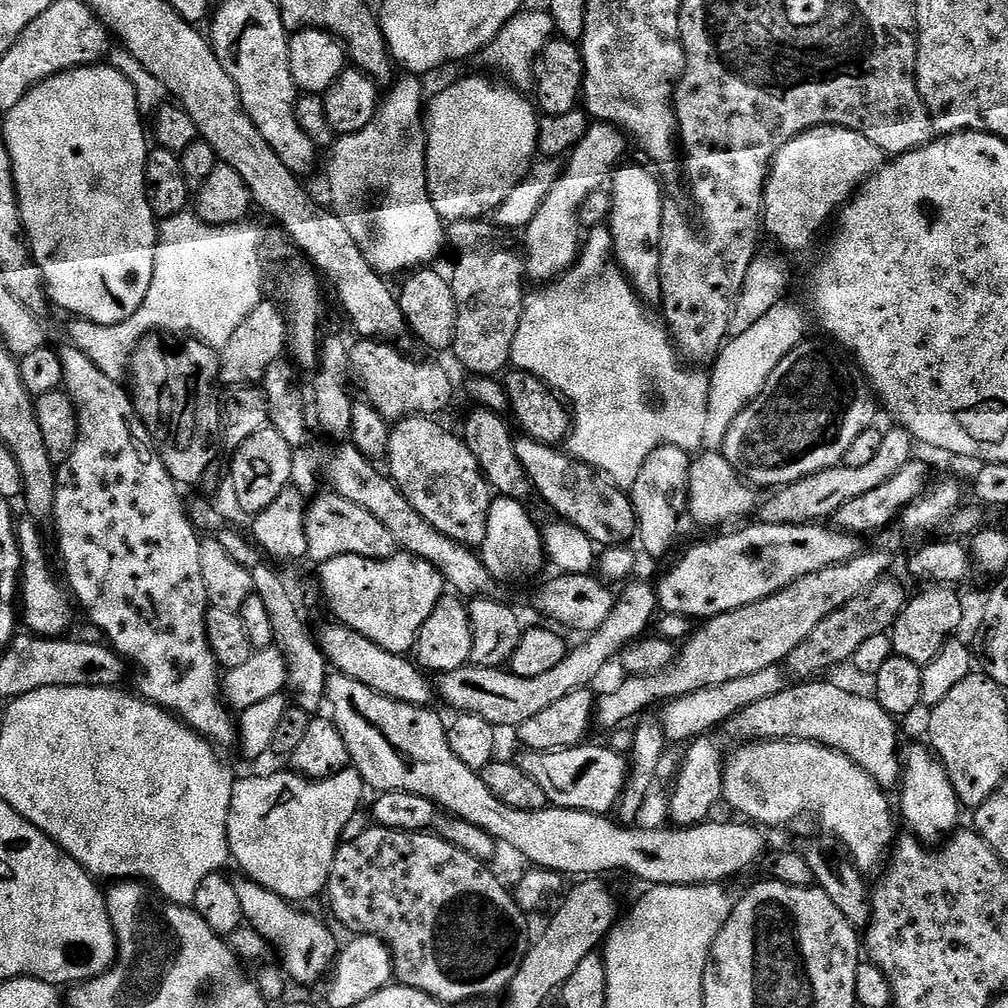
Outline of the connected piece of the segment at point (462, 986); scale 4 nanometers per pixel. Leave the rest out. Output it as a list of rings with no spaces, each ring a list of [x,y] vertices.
[[[371,826],[365,832],[357,834],[353,840],[345,839],[336,850],[334,866],[330,870],[326,897],[328,904],[332,907],[332,912],[336,915],[336,920],[344,928],[349,928],[356,936],[373,936],[378,938],[383,944],[388,946],[392,952],[392,970],[395,979],[403,987],[413,988],[427,996],[433,996],[438,1002],[445,1006],[452,1004],[464,1004],[467,1000],[476,1000],[479,996],[496,996],[508,987],[508,983],[518,974],[522,962],[526,958],[530,947],[530,936],[528,940],[528,920],[529,913],[520,909],[520,903],[516,901],[515,895],[511,891],[504,889],[504,884],[488,869],[489,865],[483,860],[474,858],[466,854],[466,850],[458,850],[450,842],[446,842],[442,837],[426,832],[403,832],[402,830],[390,830],[379,826]]]

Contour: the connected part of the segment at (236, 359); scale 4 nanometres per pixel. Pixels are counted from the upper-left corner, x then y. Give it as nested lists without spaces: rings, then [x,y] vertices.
[[[269,302],[259,304],[231,335],[229,344],[219,349],[220,384],[229,384],[227,387],[232,390],[259,385],[270,366],[285,355],[289,344],[290,329],[285,309]]]

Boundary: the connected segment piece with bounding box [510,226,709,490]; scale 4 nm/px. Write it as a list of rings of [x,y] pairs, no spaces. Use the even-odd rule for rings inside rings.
[[[596,226],[589,232],[592,233],[589,236],[587,233],[576,263],[559,278],[545,283],[541,287],[544,288],[541,292],[536,292],[533,296],[531,293],[527,297],[524,316],[520,320],[518,334],[514,338],[510,364],[513,369],[537,376],[543,384],[548,385],[553,392],[563,397],[570,405],[570,431],[566,437],[567,454],[576,460],[582,461],[582,463],[590,465],[597,472],[603,473],[617,487],[628,490],[631,489],[633,482],[638,478],[643,463],[646,462],[651,452],[656,448],[668,445],[670,447],[680,447],[682,451],[692,454],[705,447],[704,435],[706,434],[706,414],[708,413],[709,377],[705,373],[703,376],[700,372],[691,372],[690,369],[683,368],[680,365],[680,360],[682,361],[681,353],[678,351],[667,327],[659,319],[656,321],[648,313],[651,311],[646,307],[643,300],[637,296],[630,280],[617,264],[615,254],[612,251],[612,238],[609,229],[604,226]]]

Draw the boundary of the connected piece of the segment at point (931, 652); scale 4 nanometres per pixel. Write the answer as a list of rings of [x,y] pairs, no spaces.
[[[928,586],[925,592],[913,595],[904,605],[902,614],[892,625],[892,650],[895,655],[906,658],[910,662],[925,666],[943,650],[948,640],[953,639],[960,631],[962,612],[965,601],[960,601],[960,596],[952,586]]]

